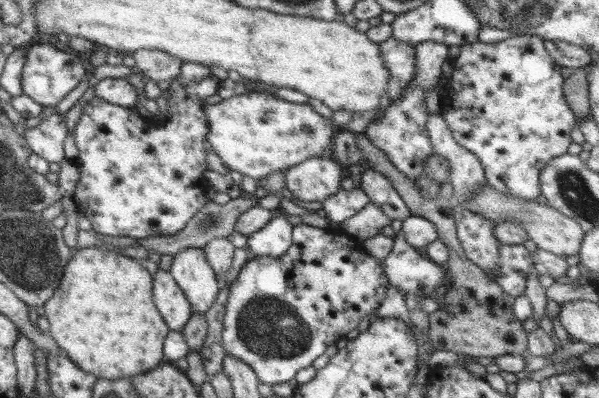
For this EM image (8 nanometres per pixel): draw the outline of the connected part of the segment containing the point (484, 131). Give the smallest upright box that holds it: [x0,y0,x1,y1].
[439,34,581,202]

